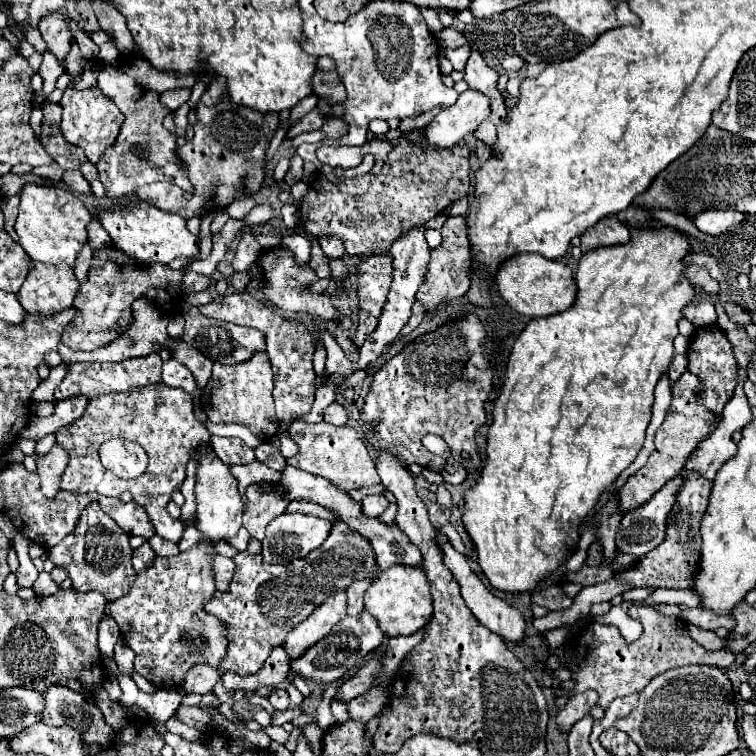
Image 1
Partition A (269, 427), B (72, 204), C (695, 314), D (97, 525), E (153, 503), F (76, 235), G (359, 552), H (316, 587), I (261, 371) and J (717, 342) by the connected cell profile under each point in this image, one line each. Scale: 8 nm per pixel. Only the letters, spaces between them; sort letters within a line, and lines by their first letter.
A I
B F
C
D
E
G H
J

